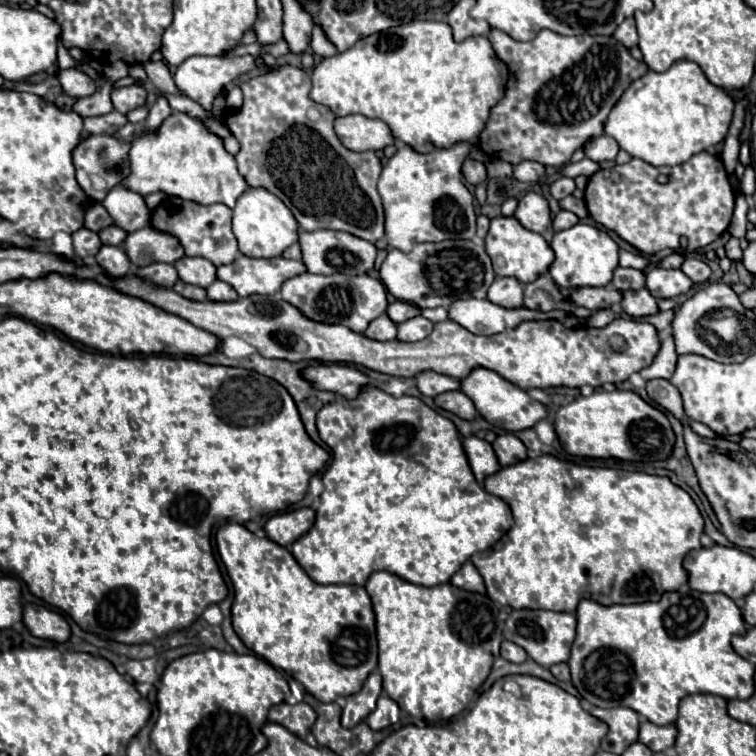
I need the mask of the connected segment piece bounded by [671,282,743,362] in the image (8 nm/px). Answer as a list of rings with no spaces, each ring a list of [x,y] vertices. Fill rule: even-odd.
[[[715,282],[715,284],[709,284],[707,288],[701,288],[699,292],[695,292],[689,300],[685,300],[685,302],[675,310],[671,328],[673,328],[673,340],[675,340],[675,350],[677,350],[677,354],[695,352],[695,354],[701,354],[701,356],[707,356],[707,358],[711,358],[711,360],[721,362],[721,354],[707,342],[707,338],[701,338],[701,336],[699,336],[699,318],[701,318],[705,312],[709,312],[709,310],[721,310],[721,308],[729,308],[729,310],[733,310],[733,312],[743,314],[743,306],[741,306],[741,302],[739,302],[739,296],[733,292],[733,288],[727,286],[727,284]]]

